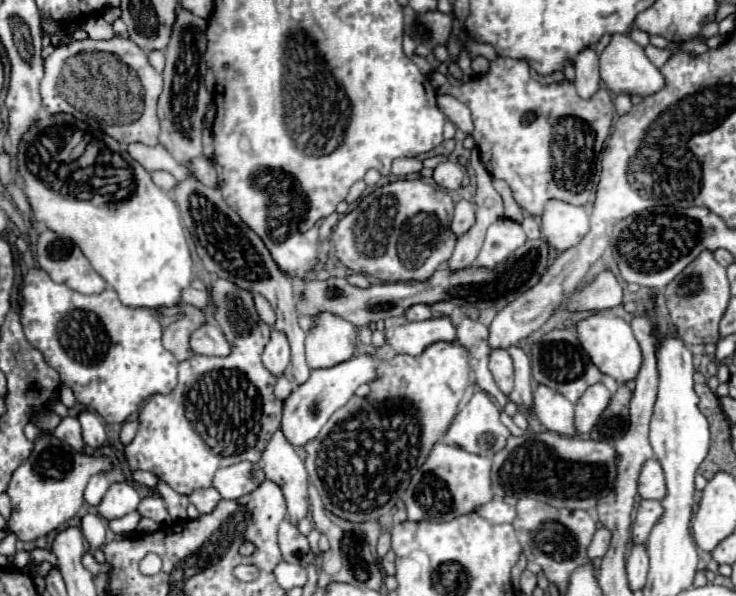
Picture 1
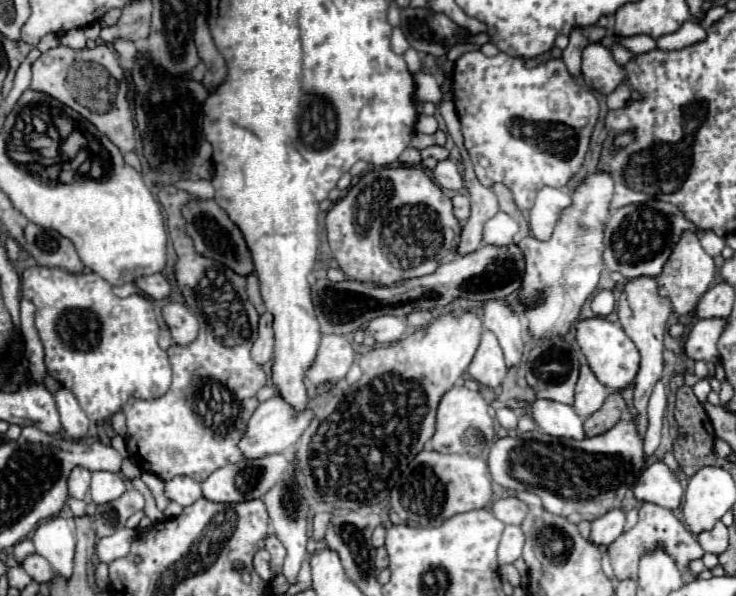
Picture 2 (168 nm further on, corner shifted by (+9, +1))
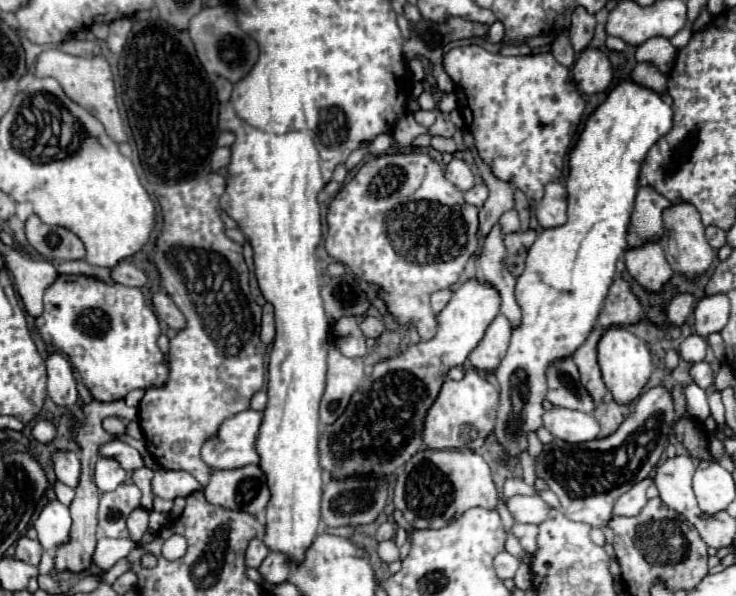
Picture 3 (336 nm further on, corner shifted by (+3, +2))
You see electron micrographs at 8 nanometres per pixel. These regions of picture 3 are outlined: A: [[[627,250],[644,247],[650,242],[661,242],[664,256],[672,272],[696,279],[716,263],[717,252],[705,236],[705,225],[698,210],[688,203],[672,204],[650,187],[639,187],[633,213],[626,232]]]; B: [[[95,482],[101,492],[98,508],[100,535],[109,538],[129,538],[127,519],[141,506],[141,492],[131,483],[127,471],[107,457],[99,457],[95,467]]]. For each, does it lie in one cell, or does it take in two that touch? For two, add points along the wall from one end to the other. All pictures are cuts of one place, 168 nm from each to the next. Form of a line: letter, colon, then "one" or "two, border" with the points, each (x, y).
A: two, border (673, 205), (662, 214), (665, 232), (660, 239), (661, 241)
B: two, border (128, 480), (114, 490), (101, 493)

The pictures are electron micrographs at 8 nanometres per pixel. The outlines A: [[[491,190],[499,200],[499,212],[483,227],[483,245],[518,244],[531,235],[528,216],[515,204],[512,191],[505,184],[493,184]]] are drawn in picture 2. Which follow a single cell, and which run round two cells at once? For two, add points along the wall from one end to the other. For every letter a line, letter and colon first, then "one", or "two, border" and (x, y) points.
A: two, border (499, 211), (507, 213), (518, 224), (517, 231), (512, 237), (513, 242)

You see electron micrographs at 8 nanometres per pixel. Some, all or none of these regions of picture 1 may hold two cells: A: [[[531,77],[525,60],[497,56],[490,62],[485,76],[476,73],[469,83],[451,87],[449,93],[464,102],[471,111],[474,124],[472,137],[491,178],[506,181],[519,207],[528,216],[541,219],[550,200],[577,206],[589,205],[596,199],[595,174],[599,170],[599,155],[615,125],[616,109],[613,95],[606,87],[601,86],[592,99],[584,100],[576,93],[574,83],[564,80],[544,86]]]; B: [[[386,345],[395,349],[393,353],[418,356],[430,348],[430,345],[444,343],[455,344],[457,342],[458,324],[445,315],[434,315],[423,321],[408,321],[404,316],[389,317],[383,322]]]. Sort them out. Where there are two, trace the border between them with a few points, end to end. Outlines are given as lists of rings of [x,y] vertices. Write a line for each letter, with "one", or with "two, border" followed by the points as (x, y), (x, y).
A: one
B: one

